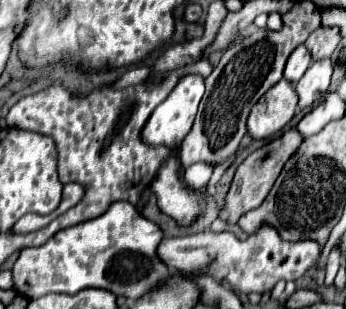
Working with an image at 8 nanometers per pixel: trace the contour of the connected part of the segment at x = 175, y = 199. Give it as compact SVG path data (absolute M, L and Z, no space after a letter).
M175 155L165 161L151 187L157 195L159 209L173 217L179 225L189 225L199 217L201 205L197 203L197 197L191 195L179 181L179 163Z

